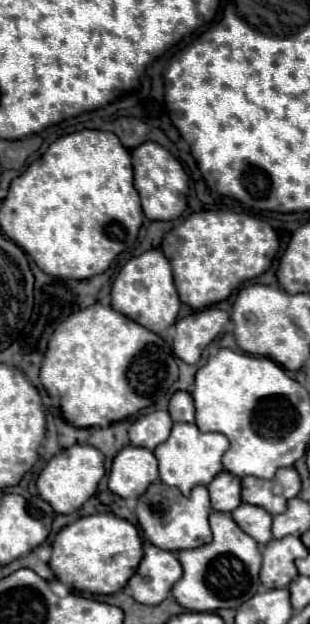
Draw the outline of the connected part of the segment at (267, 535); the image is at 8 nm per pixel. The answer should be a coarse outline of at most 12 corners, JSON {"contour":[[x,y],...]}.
{"contour":[[243,502],[231,514],[255,542],[267,544],[271,514]]}

